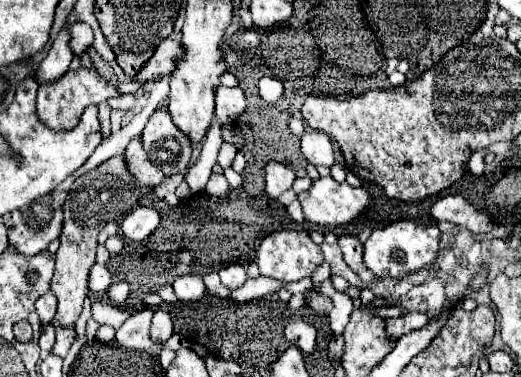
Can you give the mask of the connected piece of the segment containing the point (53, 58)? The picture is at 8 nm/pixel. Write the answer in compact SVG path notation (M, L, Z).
M69 21L61 27L57 33L57 39L53 41L47 57L39 65L39 83L51 83L65 75L69 63L73 59L73 51L69 51Z

